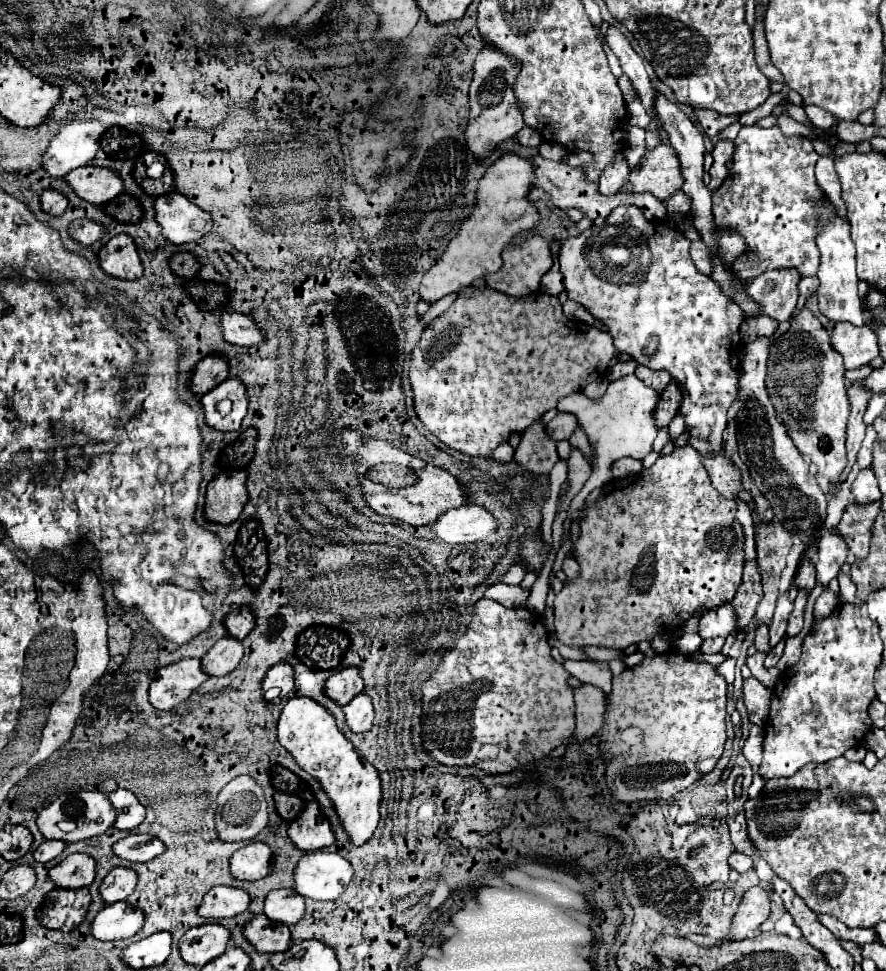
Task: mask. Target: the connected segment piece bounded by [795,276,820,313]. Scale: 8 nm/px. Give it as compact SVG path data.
M817 276L803 277L798 283L799 298L795 312L799 313L804 307L806 299L817 292L820 283Z

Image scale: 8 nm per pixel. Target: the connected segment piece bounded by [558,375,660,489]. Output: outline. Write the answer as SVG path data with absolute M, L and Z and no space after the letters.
M628 375L622 379L616 379L608 385L606 393L598 401L590 401L582 393L572 393L568 397L562 397L558 401L558 411L574 413L578 417L578 423L588 433L588 439L592 445L596 445L596 469L592 471L590 479L584 483L582 489L596 489L606 485L610 481L610 463L622 457L634 457L644 459L652 451L652 443L658 435L658 425L654 419L654 411L658 407L660 393L652 387L646 387L636 375Z

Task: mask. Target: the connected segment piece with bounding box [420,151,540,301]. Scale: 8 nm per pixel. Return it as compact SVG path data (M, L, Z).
M506 151L496 159L478 183L476 209L468 221L460 227L454 239L450 239L448 249L436 261L436 265L424 275L420 285L420 297L426 301L438 301L448 293L468 287L474 279L492 275L502 267L502 249L520 233L534 231L540 223L540 213L536 203L528 199L534 179L534 161L522 157L514 151Z

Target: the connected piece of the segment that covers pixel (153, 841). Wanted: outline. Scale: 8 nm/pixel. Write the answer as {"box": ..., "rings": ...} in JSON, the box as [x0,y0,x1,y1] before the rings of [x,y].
{"box":[112,835,166,863],"rings":[[[128,835],[120,839],[118,843],[114,843],[112,851],[126,861],[138,863],[138,861],[156,859],[158,855],[166,851],[166,845],[158,837],[152,837],[152,835]]]}

